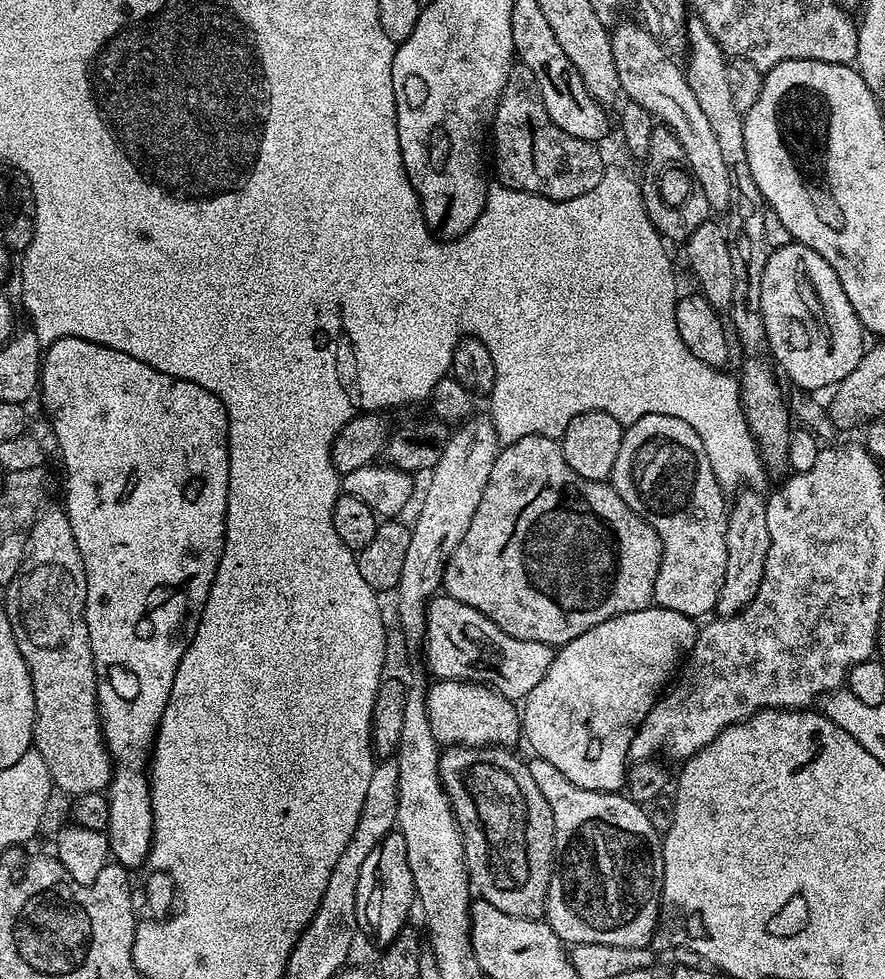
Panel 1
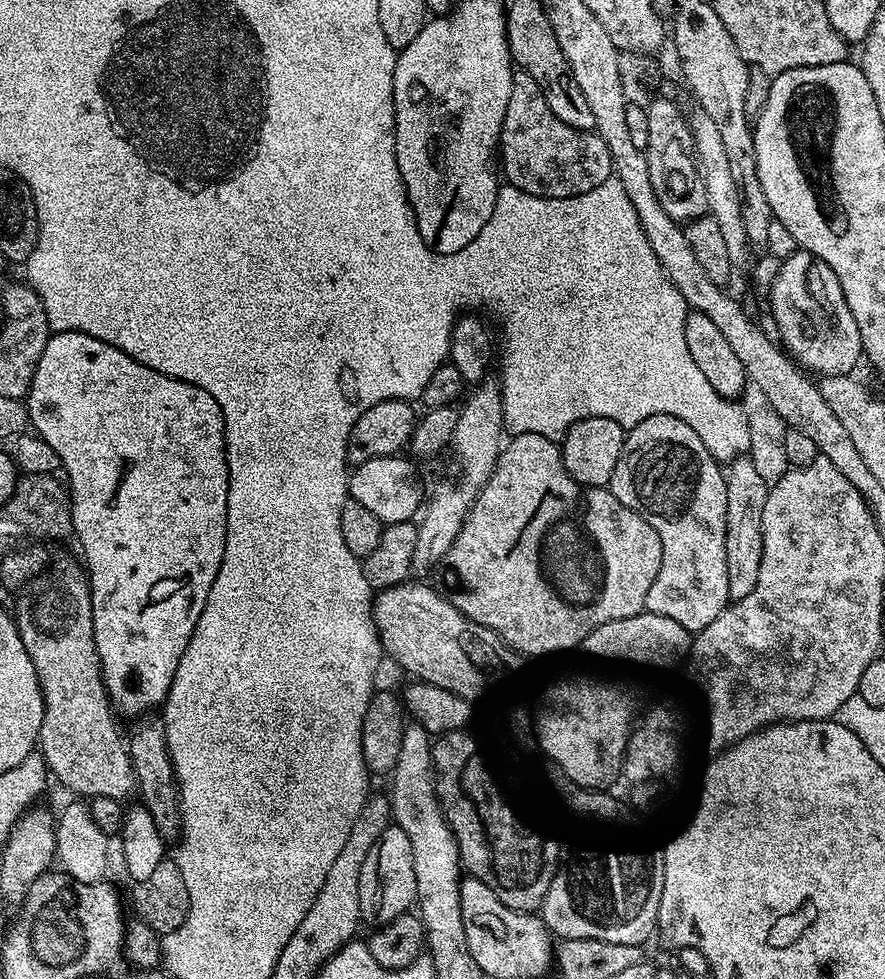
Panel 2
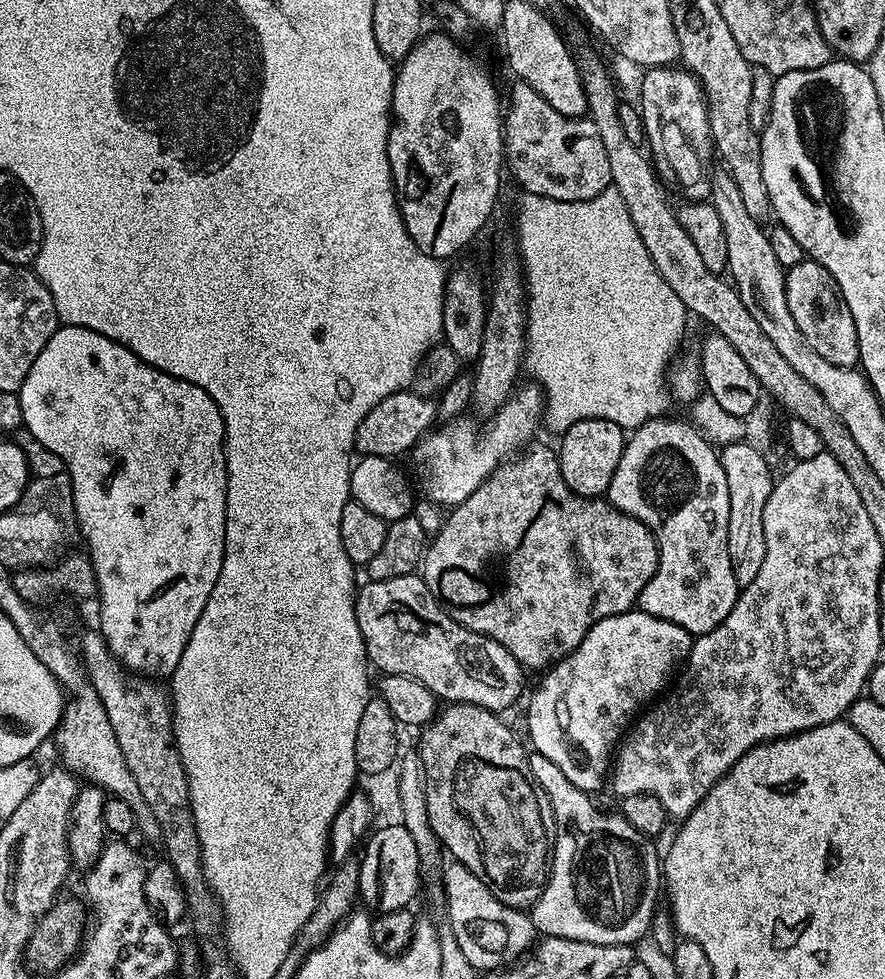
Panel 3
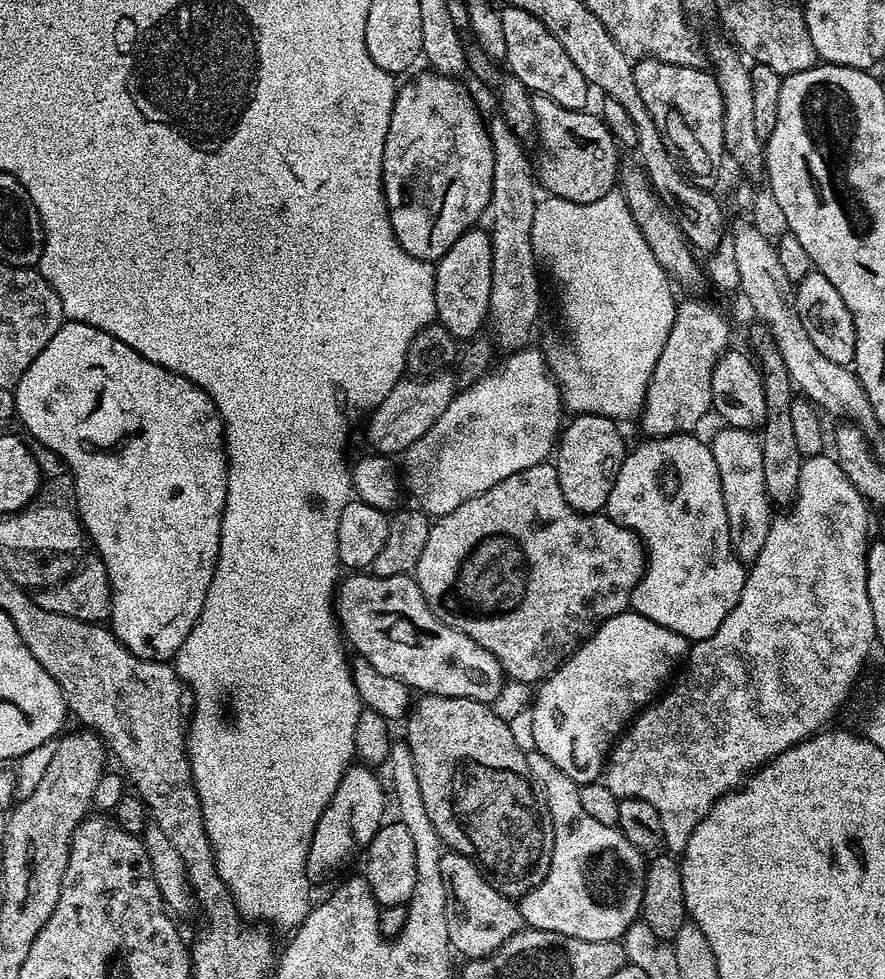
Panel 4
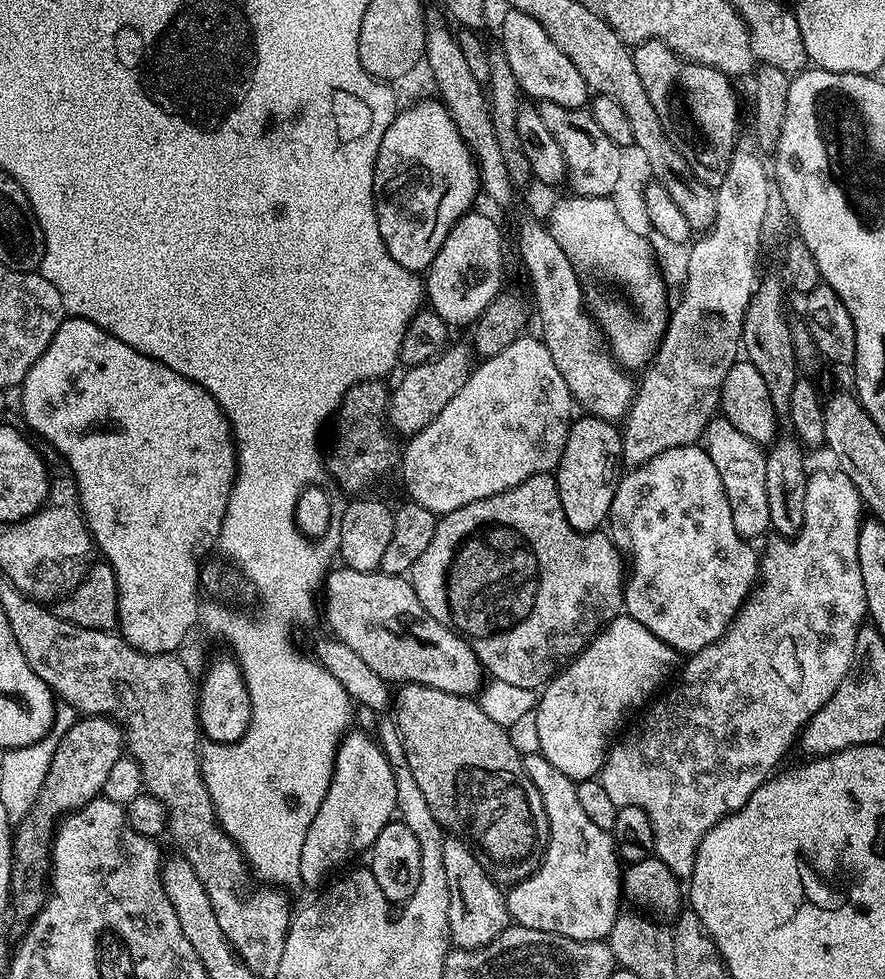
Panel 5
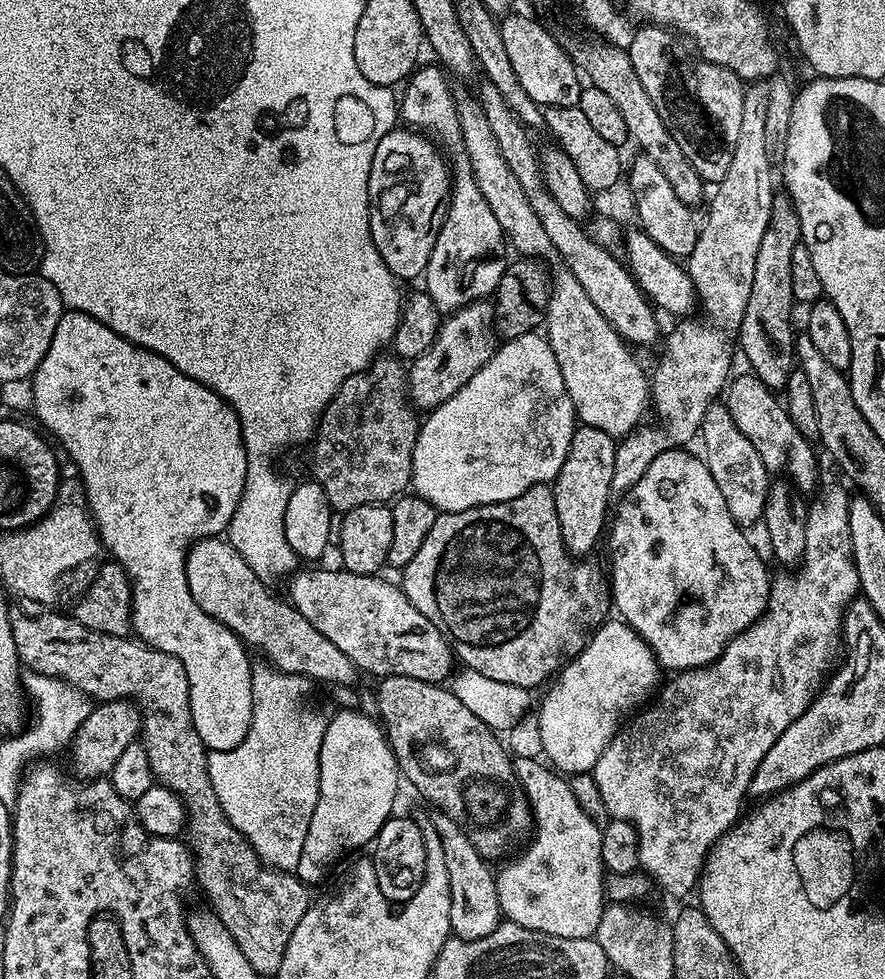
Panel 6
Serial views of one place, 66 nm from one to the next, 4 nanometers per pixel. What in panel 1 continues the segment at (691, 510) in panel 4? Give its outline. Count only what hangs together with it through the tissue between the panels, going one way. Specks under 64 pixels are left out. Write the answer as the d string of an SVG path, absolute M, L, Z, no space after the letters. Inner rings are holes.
M646 414L646 418L638 418L638 422L625 427L622 447L618 449L618 458L614 461L610 483L612 489L622 498L622 502L626 502L626 506L630 506L630 510L639 514L655 530L662 542L662 562L658 570L658 578L654 582L653 601L666 610L678 610L678 614L686 614L693 618L701 618L700 616L704 615L707 617L715 609L718 594L722 590L722 582L726 578L726 530L728 529L729 505L726 500L724 504L726 493L716 481L714 466L710 466L710 458L702 446L702 438L698 438L698 434L694 434L694 430L686 422L682 422L682 418L674 418L670 414Z

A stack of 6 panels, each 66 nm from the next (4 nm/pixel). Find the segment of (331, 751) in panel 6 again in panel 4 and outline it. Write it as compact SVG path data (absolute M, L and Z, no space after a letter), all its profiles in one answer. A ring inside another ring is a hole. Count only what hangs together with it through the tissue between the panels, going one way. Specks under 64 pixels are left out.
M349 766L344 771L342 782L338 782L338 790L334 790L322 818L318 818L308 848L308 874L313 881L334 875L359 848L360 851L367 849L374 834L385 823L384 788L375 774L367 766Z

